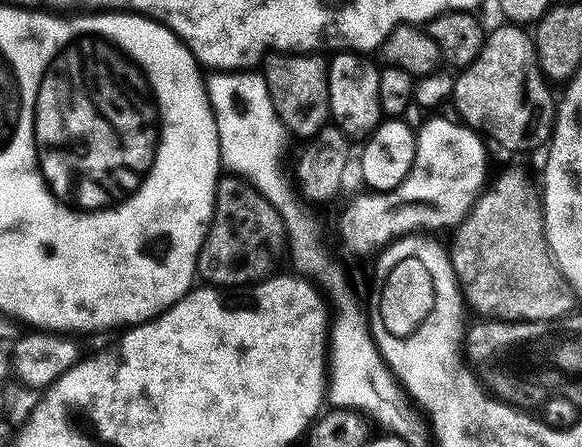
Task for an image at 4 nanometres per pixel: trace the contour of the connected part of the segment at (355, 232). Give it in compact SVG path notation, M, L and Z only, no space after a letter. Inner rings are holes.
M430 115L422 126L416 129L416 155L412 159L412 167L405 179L394 189L386 193L362 191L346 205L342 213L342 222L338 229L342 232L342 241L354 253L377 254L391 241L417 231L438 231L434 229L453 230L470 212L471 206L487 184L486 149L483 138L475 130L461 120L449 121L446 117Z

